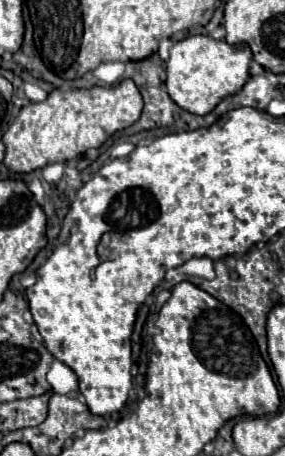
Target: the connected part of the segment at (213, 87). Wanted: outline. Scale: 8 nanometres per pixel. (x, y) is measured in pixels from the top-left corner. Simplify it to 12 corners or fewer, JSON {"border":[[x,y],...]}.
{"border":[[207,35],[169,49],[165,87],[207,115],[249,79],[251,49]]}

